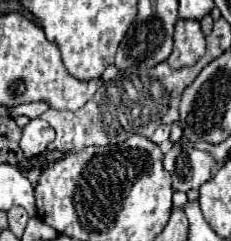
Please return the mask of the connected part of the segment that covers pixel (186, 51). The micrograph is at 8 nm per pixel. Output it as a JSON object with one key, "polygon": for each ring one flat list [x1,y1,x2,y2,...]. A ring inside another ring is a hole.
{"polygon":[[179,20,175,24,175,46,167,58,171,68,193,66,205,52,205,36,197,20]]}

